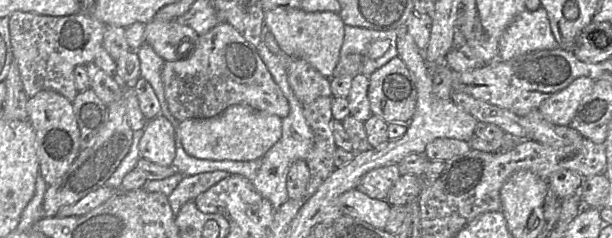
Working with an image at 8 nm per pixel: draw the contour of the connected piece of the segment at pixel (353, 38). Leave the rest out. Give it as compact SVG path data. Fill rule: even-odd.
M345 25L340 58L331 78L343 75L355 78L362 74L362 62L367 56L368 45L377 40L389 40L391 47L396 47L398 35L396 30L380 31Z

